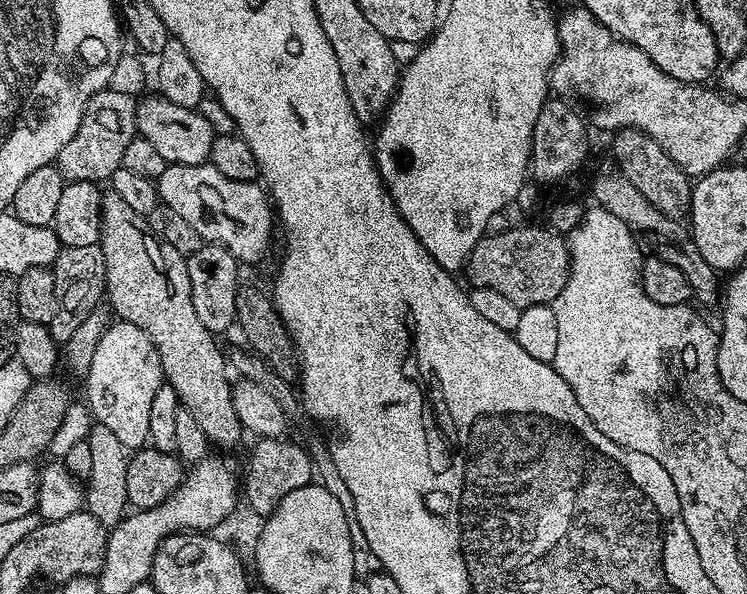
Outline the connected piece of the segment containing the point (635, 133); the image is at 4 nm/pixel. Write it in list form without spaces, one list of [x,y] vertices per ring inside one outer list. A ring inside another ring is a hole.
[[[622,128],[612,140],[612,156],[616,159],[615,167],[627,181],[646,198],[647,202],[664,215],[680,218],[691,209],[693,181],[645,132],[637,128]]]

